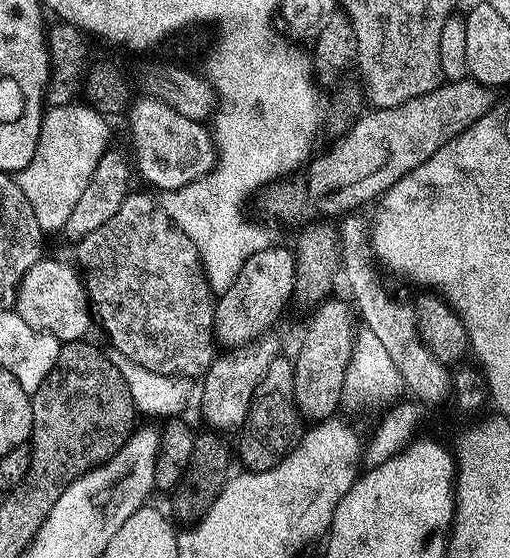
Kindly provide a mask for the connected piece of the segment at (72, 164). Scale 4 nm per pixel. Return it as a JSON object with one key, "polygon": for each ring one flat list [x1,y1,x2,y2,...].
{"polygon":[[85,103,55,105,43,112,36,155,32,155,28,167,16,174,20,191,24,191,28,203,32,203,32,212,36,214,36,223,40,223,43,234,57,234,62,230,76,203,80,203,84,187,88,187,95,171,103,164,107,156,106,144,110,141,106,121,103,114]]}

